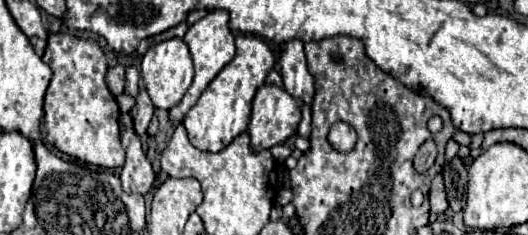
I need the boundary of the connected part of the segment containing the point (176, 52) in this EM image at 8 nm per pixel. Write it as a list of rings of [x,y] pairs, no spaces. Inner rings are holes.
[[[173,38],[149,48],[141,62],[141,76],[155,108],[171,110],[173,106],[177,106],[193,82],[193,62],[187,44],[181,38]]]

